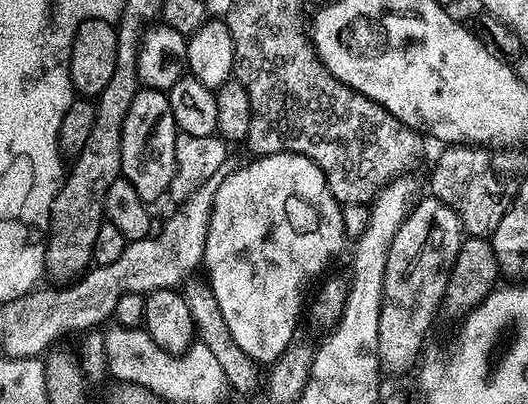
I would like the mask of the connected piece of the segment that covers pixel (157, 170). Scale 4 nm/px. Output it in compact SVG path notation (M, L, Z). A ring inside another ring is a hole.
M139 88L132 96L128 116L124 116L124 132L120 140L122 149L121 177L128 180L142 201L153 204L157 198L166 198L170 193L172 176L176 172L176 140L179 128L172 116L172 104L161 90Z

